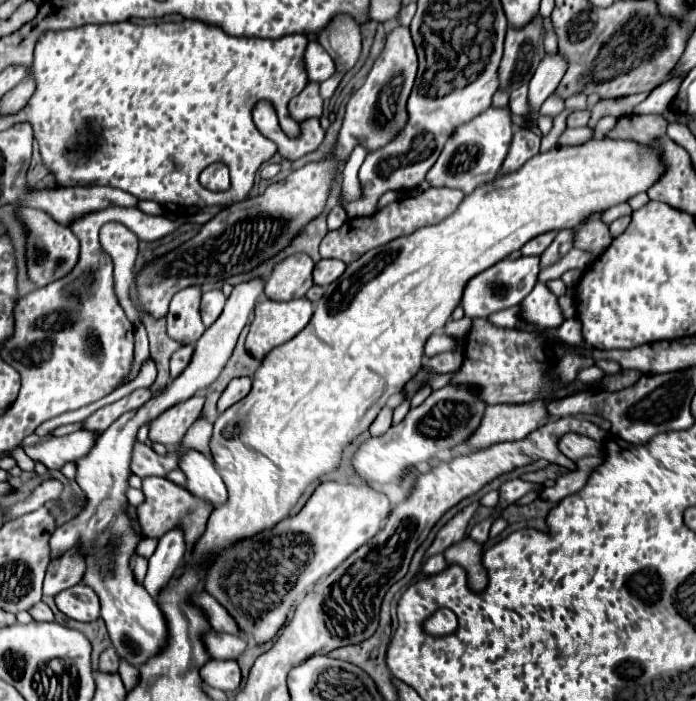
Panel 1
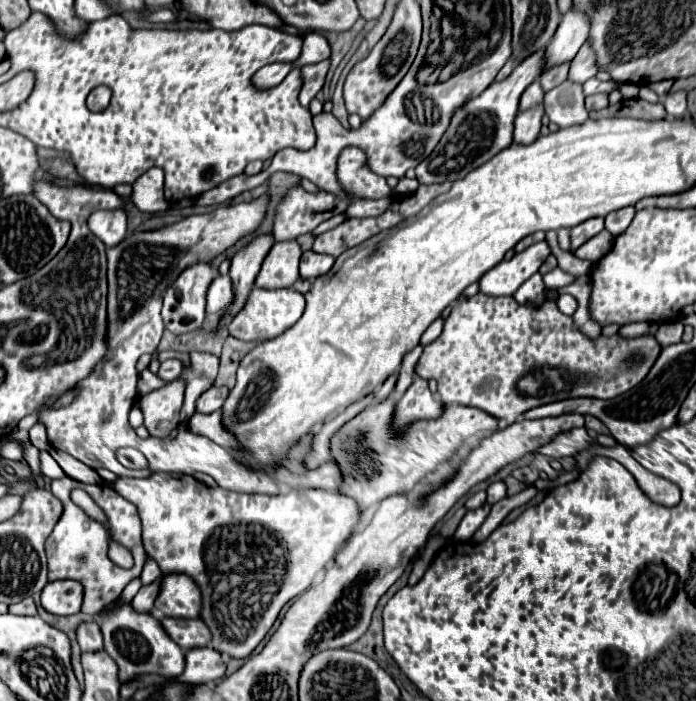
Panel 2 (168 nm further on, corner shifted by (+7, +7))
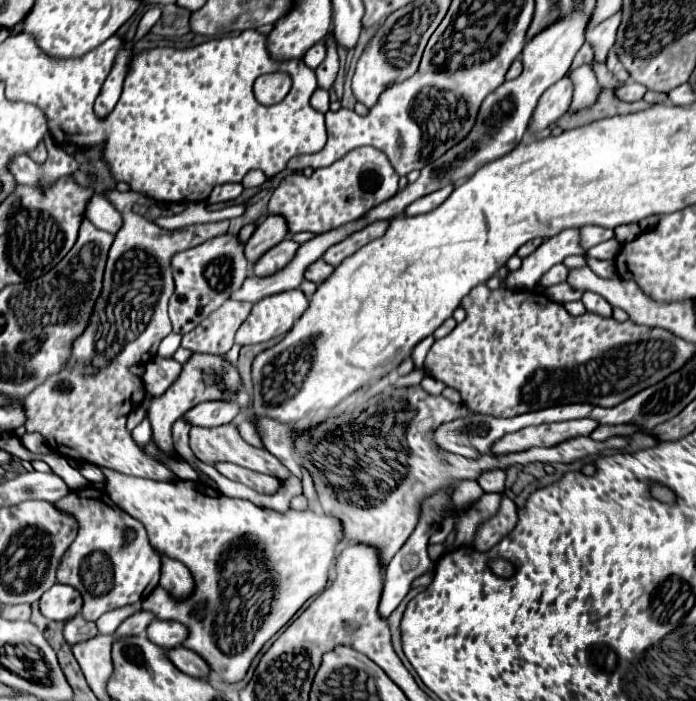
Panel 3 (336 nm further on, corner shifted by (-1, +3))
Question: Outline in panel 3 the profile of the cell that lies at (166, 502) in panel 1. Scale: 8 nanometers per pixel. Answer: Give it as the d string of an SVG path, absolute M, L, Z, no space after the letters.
M105 468L103 472L107 476L107 494L117 506L121 506L121 510L145 526L153 550L183 562L197 582L197 590L185 602L173 602L165 588L155 588L153 594L141 602L141 608L157 614L161 620L177 620L189 626L189 642L185 642L185 646L203 654L213 672L221 674L225 682L239 682L263 644L291 620L305 600L325 590L329 568L335 564L337 544L343 536L343 524L339 518L293 508L287 512L275 512L243 498L223 496L207 484L193 480L157 482Z

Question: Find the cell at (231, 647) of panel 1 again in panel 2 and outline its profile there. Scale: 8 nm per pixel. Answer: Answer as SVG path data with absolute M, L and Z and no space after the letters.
M161 618L159 622L165 626L169 638L173 638L183 650L207 646L211 640L207 626L199 618Z

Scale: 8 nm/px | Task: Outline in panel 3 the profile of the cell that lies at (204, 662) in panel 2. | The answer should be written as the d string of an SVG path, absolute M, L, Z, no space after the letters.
M185 646L167 650L167 654L169 654L169 658L173 658L173 664L175 664L181 672L185 672L185 674L189 674L189 676L193 676L193 678L199 678L199 680L201 680L201 678L209 678L209 674L213 672L213 670L209 668L209 664L207 664L197 652L193 652L193 650L185 648Z

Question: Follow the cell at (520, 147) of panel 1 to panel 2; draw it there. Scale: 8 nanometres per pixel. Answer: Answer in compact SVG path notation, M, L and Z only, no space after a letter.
M543 102L529 108L529 110L521 110L515 118L515 142L517 144L531 144L541 130L541 118L543 118L545 110L543 110Z

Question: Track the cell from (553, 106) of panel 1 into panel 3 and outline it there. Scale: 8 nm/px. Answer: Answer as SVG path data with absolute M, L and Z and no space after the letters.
M585 42L585 44L581 46L581 50L577 52L577 56L575 56L575 60L573 60L569 72L573 72L575 68L579 68L579 66L583 66L583 64L589 64L591 60L593 60L593 50L591 50L591 46Z

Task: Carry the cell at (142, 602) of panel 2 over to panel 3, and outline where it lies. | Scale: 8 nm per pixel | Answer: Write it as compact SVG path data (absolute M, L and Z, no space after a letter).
M135 612L133 616L129 616L117 630L117 636L125 636L125 634L143 634L147 630L147 626L151 624L151 620L155 620L155 614L151 612Z

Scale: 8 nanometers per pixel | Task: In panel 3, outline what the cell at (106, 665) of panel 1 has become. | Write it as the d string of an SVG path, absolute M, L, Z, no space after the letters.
M77 616L77 618L67 620L63 634L69 644L79 644L79 642L87 642L87 640L95 638L99 632L97 632L95 622L87 622L81 616Z

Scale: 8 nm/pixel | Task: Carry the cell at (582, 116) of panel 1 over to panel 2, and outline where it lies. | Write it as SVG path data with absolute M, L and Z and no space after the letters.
M593 94L593 96L587 96L585 104L587 104L587 110L601 110L601 108L609 106L609 94Z

